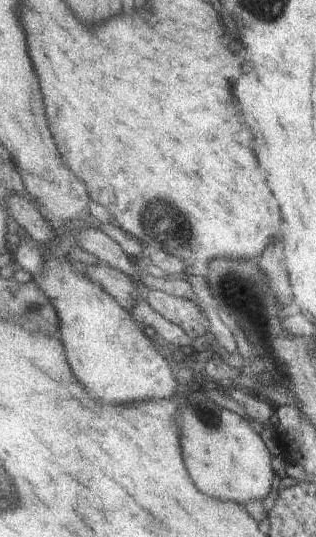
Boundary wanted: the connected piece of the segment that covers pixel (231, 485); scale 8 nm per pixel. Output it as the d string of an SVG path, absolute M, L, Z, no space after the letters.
M193 384L191 391L185 395L178 393L181 397L181 415L179 415L179 425L183 427L183 449L187 457L187 467L191 469L191 477L195 477L195 483L203 493L211 497L219 497L225 501L235 501L241 505L247 505L251 501L261 501L267 499L275 487L277 475L273 467L273 457L262 433L257 433L251 426L250 420L238 415L237 412L230 411L207 397L207 386L204 384Z

